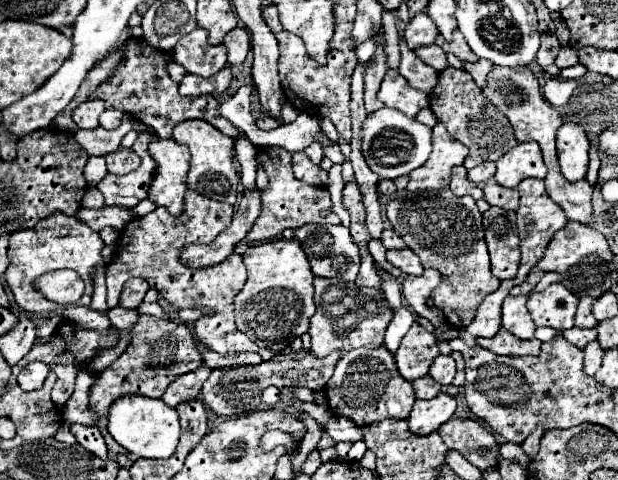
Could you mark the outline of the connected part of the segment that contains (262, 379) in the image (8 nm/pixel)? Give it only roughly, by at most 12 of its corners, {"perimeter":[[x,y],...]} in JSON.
{"perimeter":[[284,350],[214,368],[202,402],[216,416],[262,406],[268,386],[322,390],[342,352]]}

